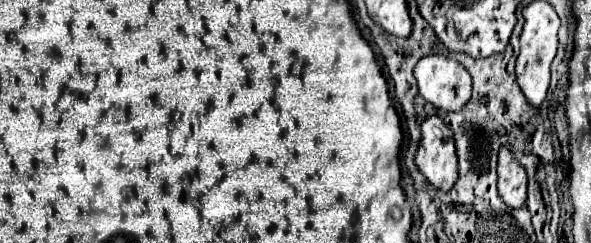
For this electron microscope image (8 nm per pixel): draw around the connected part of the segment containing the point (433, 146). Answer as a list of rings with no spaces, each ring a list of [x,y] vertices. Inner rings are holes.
[[[428,117],[422,123],[422,141],[416,165],[428,183],[438,191],[452,191],[458,181],[454,135],[440,117]]]

